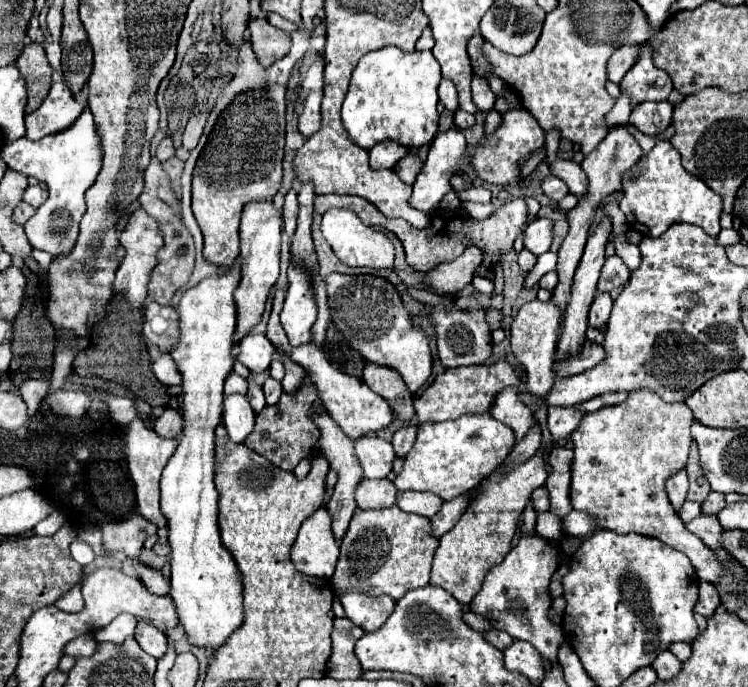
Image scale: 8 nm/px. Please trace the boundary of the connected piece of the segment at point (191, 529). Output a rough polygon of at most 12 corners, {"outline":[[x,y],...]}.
{"outline":[[239,265],[177,307],[185,427],[161,475],[171,597],[189,643],[243,623],[217,525],[215,427]]}

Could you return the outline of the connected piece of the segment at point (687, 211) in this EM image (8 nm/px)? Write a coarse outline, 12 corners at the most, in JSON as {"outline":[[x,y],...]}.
{"outline":[[659,139],[623,185],[631,231],[673,223],[719,235],[721,195]]}

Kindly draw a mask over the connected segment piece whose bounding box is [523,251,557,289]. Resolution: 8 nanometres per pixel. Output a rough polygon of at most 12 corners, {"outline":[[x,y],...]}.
{"outline":[[557,253],[539,255],[537,265],[525,277],[531,289],[547,271],[555,271]]}

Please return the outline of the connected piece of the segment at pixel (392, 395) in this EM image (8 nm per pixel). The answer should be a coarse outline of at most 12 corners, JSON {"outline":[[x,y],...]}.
{"outline":[[367,363],[363,381],[393,415],[409,423],[413,397],[401,375]]}

